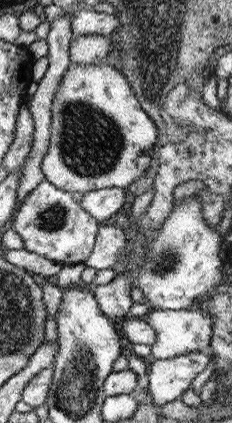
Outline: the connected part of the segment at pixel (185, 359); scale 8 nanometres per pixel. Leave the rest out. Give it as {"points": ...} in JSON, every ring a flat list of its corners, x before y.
{"points":[[206,351,149,360,148,389,157,407,181,398,186,389,191,387,194,378,206,369,208,362,209,354]]}

